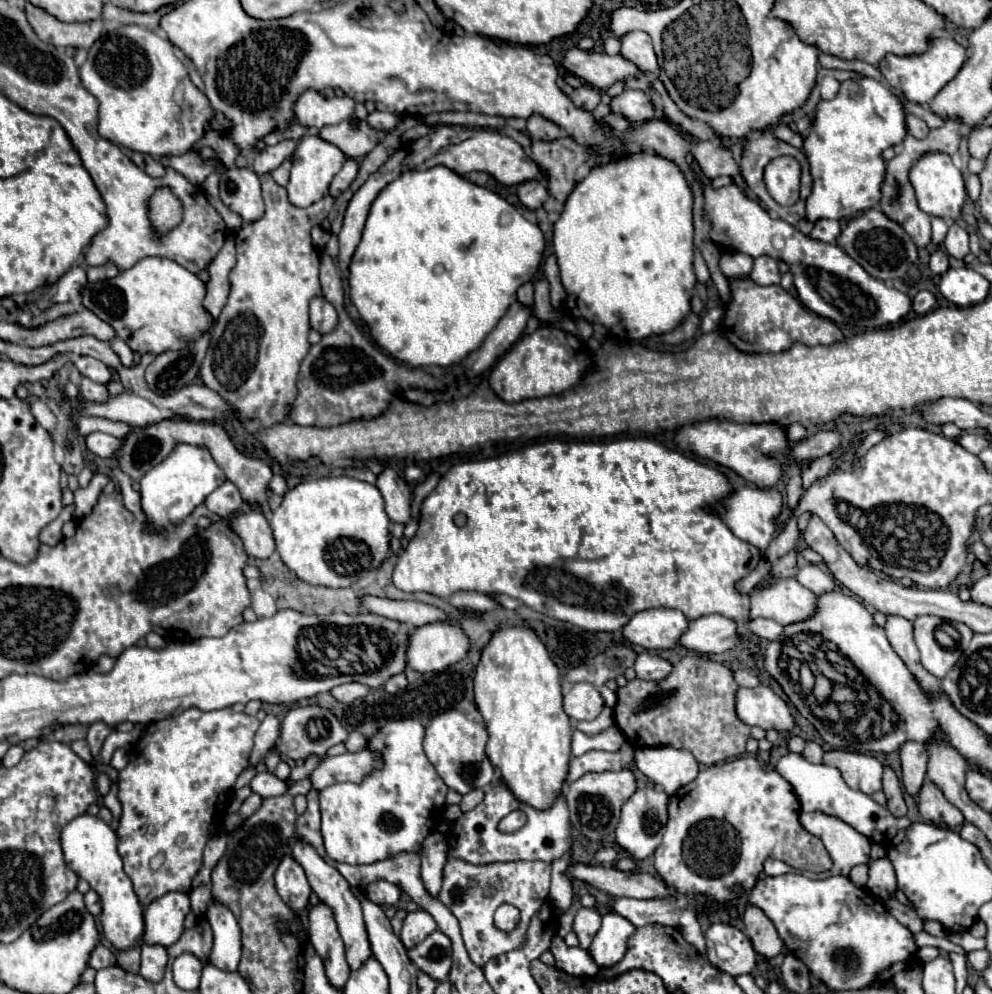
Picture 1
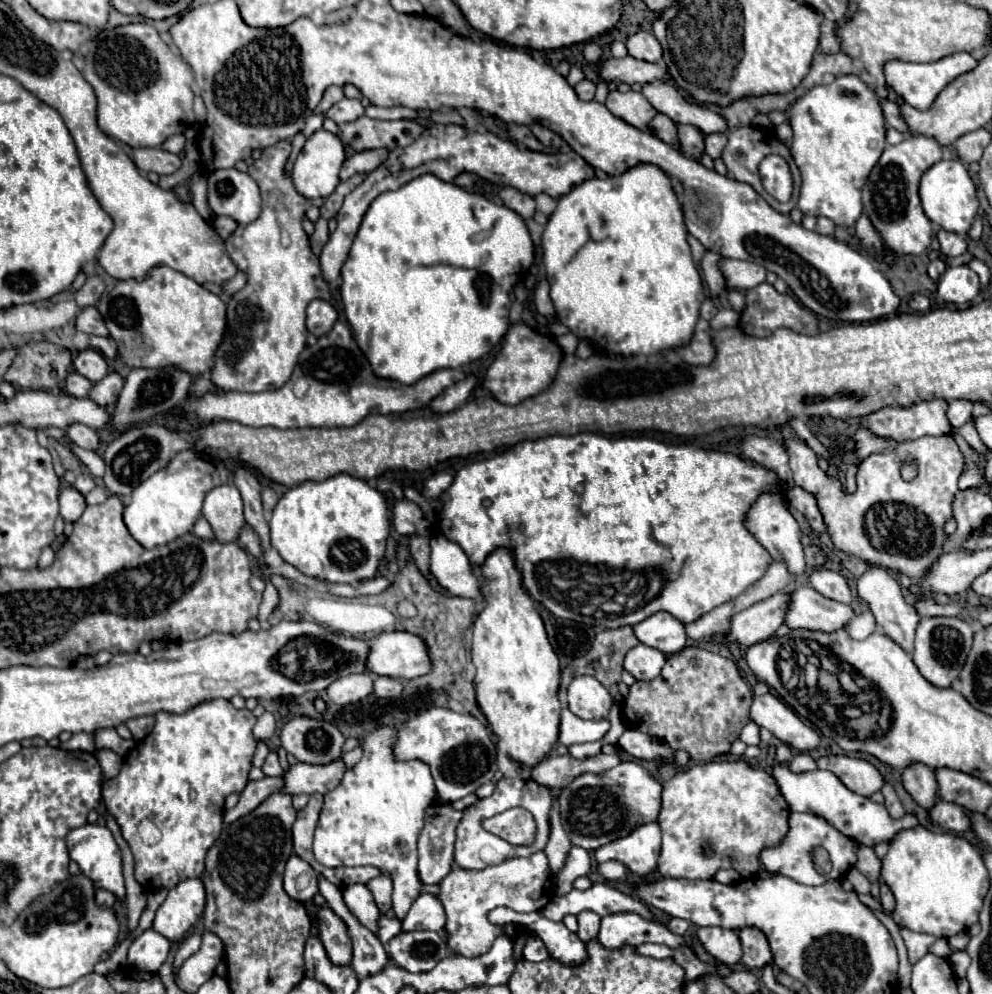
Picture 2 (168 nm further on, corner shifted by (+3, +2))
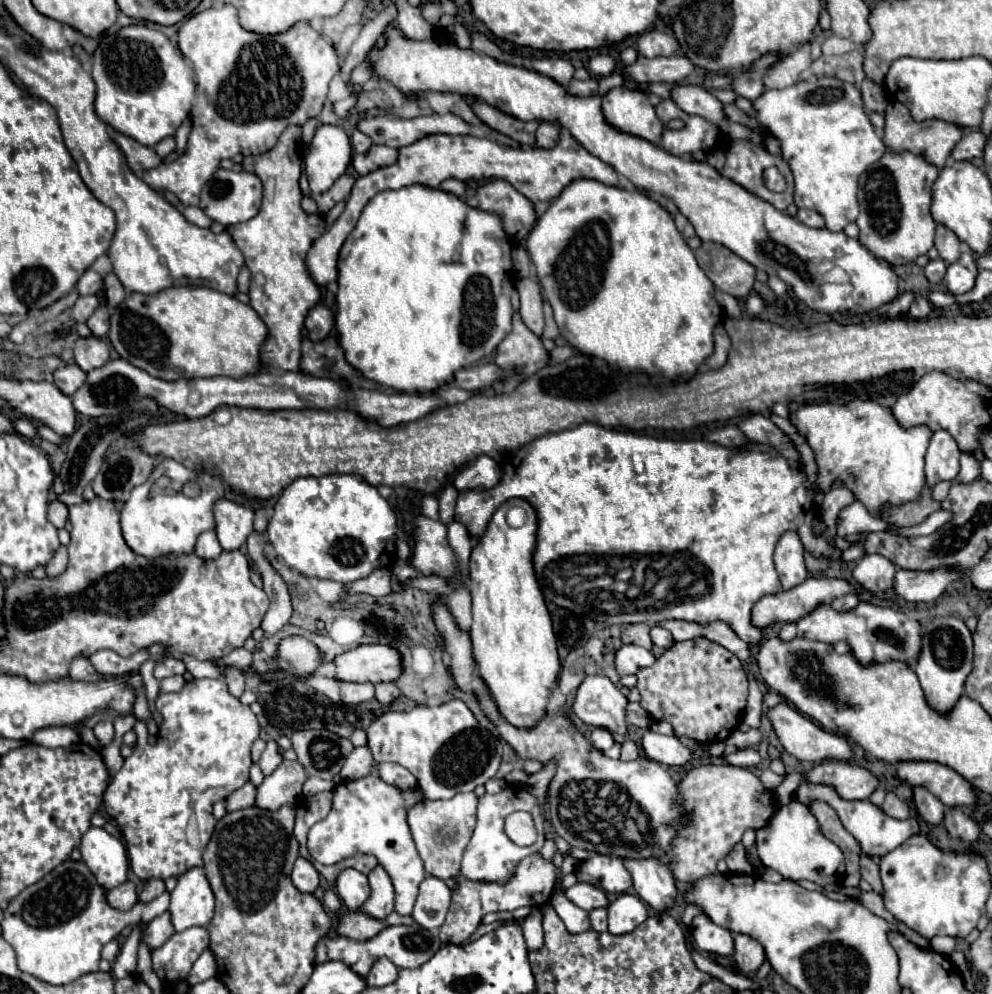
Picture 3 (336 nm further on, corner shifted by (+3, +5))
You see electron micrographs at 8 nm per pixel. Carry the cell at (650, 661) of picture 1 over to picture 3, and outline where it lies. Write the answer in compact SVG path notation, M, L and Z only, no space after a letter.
M625 644L619 648L617 656L615 656L615 668L619 672L619 676L625 674L637 674L637 670L653 666L655 664L655 656L651 650L635 646L635 644Z

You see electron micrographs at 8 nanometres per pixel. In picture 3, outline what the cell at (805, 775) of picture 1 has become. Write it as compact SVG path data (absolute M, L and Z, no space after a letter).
M805 780L805 782L801 782L799 788L793 792L793 800L801 802L801 804L805 804L805 806L809 806L809 804L815 802L815 800L821 800L821 802L829 804L829 806L837 812L837 816L839 816L839 820L843 822L845 830L855 836L855 840L861 844L863 854L867 854L867 856L883 856L883 854L895 850L899 844L903 844L909 836L913 836L913 834L919 832L919 824L917 824L915 818L897 820L897 818L887 816L881 808L877 808L877 806L871 804L869 800L843 800L843 798L835 792L835 788L833 788L831 784L813 784L813 782L807 782L807 780Z

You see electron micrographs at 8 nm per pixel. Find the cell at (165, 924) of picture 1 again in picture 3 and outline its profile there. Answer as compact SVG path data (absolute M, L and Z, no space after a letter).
M191 868L179 876L175 890L171 892L171 924L175 932L183 932L191 926L205 926L213 916L215 898L205 878L203 868Z

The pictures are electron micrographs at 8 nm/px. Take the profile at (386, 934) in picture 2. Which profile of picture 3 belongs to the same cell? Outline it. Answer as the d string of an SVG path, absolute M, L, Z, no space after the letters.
M345 912L341 914L335 932L339 936L363 942L363 940L375 938L383 928L385 928L383 920L375 920L373 916L367 916L365 912Z

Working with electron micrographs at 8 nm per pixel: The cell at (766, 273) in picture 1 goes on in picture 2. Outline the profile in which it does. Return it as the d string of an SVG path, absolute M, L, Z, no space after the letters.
M721 259L719 269L727 281L729 289L751 289L765 281L765 269L751 261L739 261L739 259Z

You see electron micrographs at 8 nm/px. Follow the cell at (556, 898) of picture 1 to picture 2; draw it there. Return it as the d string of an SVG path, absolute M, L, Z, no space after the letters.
M553 787L551 789L551 797L553 797L553 809L551 809L551 837L549 837L549 843L545 847L545 855L549 859L549 867L553 873L557 873L563 863L565 863L565 857L571 849L571 841L569 841L569 835L565 833L565 829L561 827L561 819L559 819L559 803L557 803L557 797L561 795L561 787Z

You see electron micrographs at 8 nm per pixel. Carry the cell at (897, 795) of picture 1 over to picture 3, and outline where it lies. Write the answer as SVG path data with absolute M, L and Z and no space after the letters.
M887 792L881 810L883 810L885 814L893 816L893 818L899 818L899 820L903 820L903 818L909 816L909 808L907 808L907 804L901 802L893 792Z

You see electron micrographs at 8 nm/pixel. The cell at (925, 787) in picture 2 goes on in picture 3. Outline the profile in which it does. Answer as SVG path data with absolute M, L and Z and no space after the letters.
M915 786L913 788L913 800L917 806L917 812L923 820L931 822L931 824L941 824L943 822L943 812L945 806L941 804L941 800L937 796L933 796L927 788L923 786Z

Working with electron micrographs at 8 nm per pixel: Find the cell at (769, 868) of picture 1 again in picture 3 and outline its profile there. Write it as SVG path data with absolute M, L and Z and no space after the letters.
M795 800L781 806L771 818L771 824L757 830L757 854L767 868L795 882L811 880L819 886L827 886L831 882L843 882L845 876L841 848L823 836L811 810Z

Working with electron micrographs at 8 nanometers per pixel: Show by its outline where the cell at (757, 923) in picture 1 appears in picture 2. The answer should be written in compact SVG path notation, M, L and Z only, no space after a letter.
M751 927L741 929L739 939L741 939L741 947L743 947L741 963L745 967L761 969L771 961L771 949L769 949L767 937L759 929L751 929Z

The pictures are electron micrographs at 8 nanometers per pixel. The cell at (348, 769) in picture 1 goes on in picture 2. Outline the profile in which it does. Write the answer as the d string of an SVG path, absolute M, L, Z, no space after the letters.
M333 761L329 765L309 765L295 763L289 771L283 773L283 789L281 793L299 795L299 793L327 793L339 785L343 779L345 765L343 761Z

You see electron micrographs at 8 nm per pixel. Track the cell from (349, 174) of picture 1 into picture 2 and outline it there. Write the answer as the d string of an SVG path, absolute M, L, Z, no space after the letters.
M367 149L367 151L359 151L353 153L351 157L345 159L343 169L341 169L341 181L349 179L355 173L371 173L373 169L377 169L385 159L387 159L387 149Z

